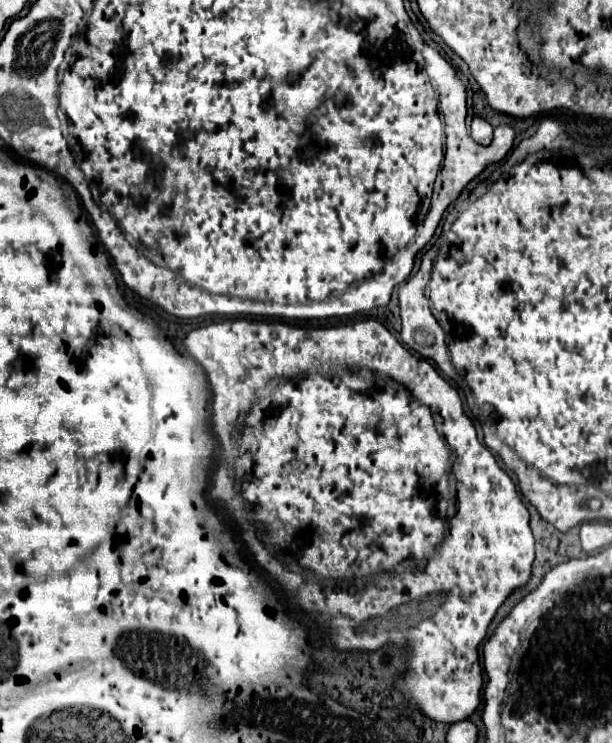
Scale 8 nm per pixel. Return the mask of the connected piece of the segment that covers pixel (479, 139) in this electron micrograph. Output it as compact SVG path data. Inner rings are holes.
M474 117L472 119L472 125L470 125L470 135L472 135L472 139L476 141L476 143L480 143L480 145L490 145L492 143L492 125L486 121L486 119L482 119L482 117Z

